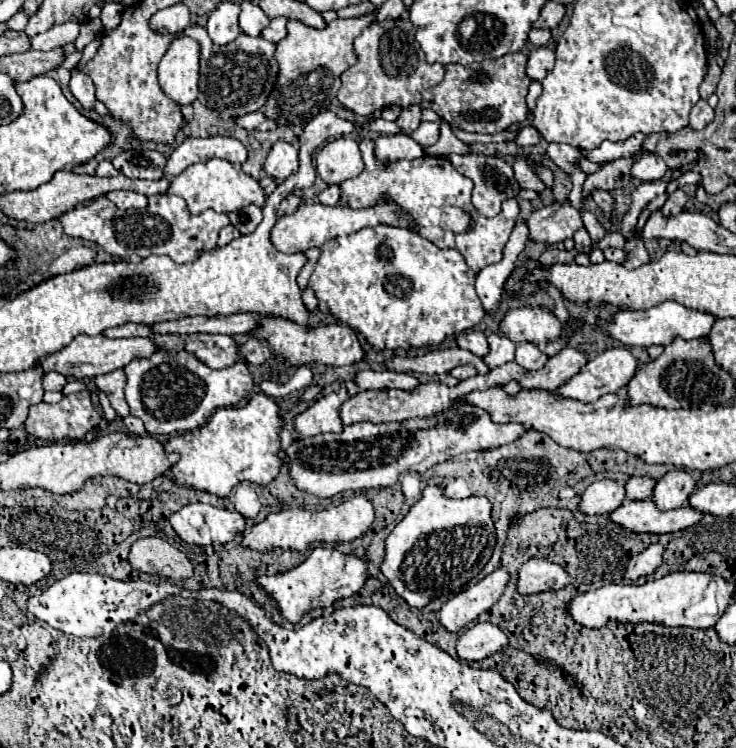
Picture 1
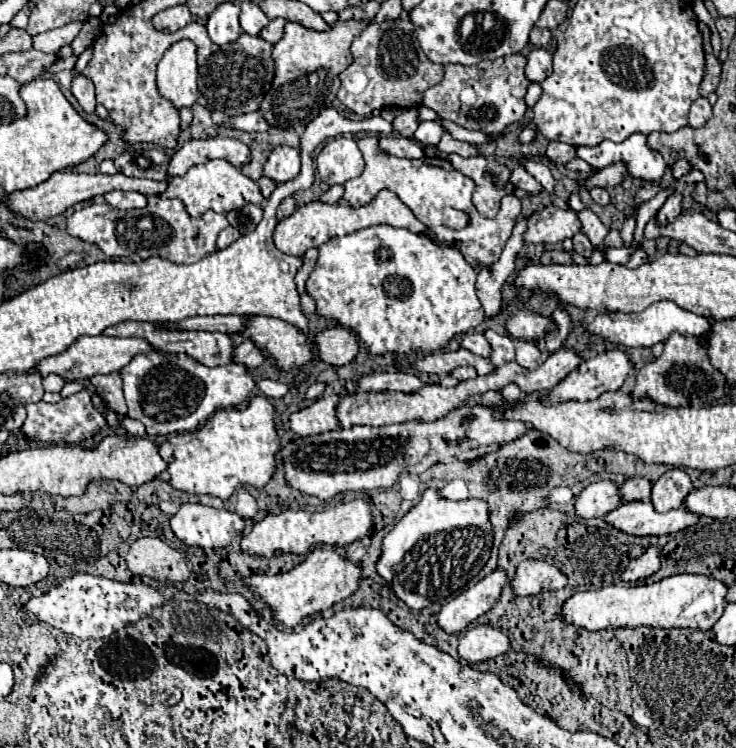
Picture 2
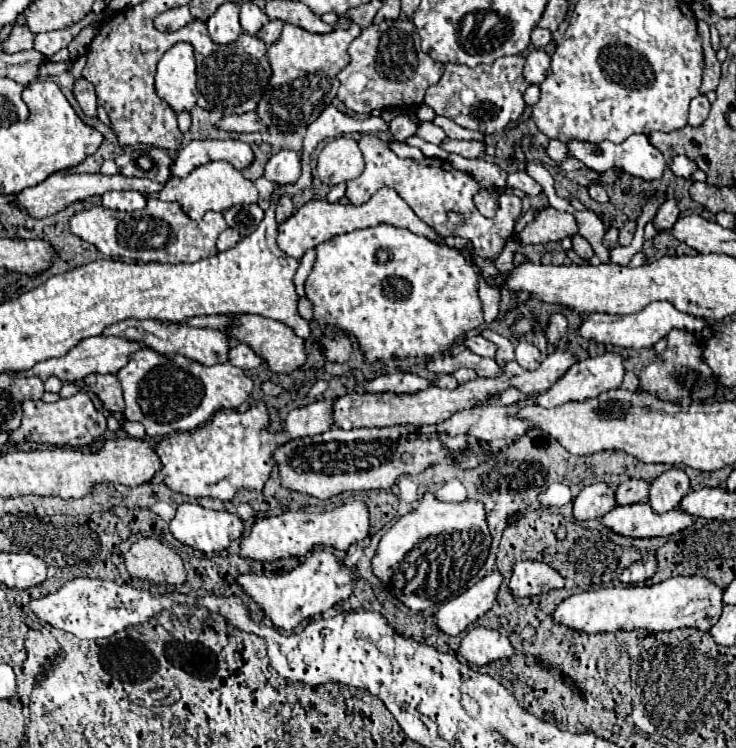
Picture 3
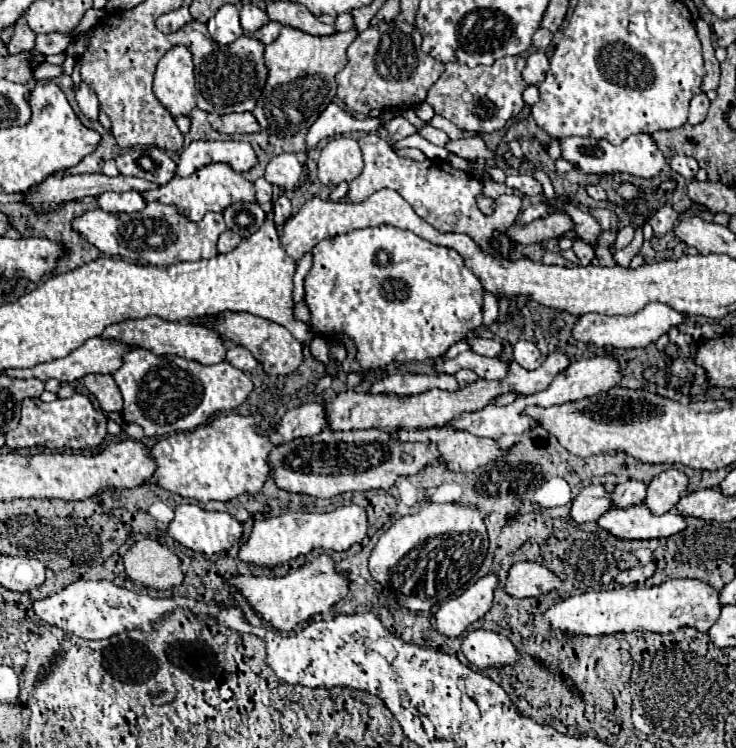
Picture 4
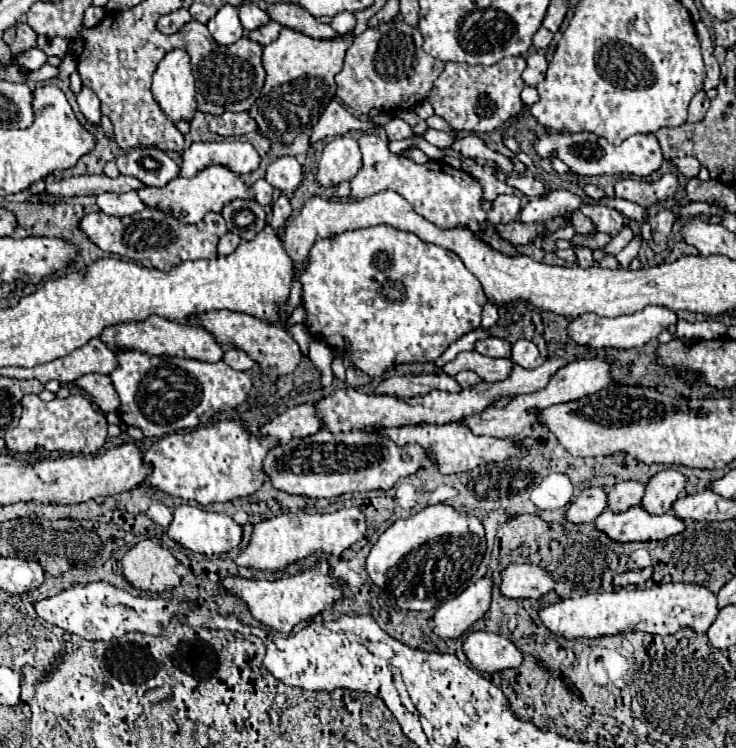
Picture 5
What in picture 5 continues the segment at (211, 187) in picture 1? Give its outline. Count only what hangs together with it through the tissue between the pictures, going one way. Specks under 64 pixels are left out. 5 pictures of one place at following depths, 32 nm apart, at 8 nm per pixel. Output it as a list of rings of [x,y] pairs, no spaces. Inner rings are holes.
[[[220,164],[216,166],[208,166],[204,170],[200,170],[196,176],[192,178],[182,178],[178,176],[176,180],[170,180],[166,186],[162,188],[142,188],[138,190],[138,196],[142,198],[142,202],[146,206],[158,206],[158,208],[168,208],[172,210],[172,214],[188,224],[196,224],[200,222],[208,212],[222,212],[222,208],[226,204],[230,204],[232,200],[252,200],[250,196],[250,186],[236,176],[230,168],[224,168]]]

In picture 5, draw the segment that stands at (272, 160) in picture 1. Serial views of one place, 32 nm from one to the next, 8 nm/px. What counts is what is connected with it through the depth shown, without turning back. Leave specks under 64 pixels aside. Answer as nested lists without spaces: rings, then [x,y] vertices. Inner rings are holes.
[[[280,156],[266,170],[266,182],[278,188],[282,194],[292,194],[302,182],[302,166],[296,156]]]

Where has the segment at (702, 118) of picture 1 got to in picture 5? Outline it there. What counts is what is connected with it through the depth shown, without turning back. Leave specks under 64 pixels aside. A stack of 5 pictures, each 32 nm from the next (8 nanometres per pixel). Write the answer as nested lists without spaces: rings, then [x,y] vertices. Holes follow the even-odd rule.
[[[696,92],[696,96],[692,98],[690,102],[690,110],[688,110],[688,122],[700,122],[706,112],[708,112],[708,106],[710,106],[710,100],[706,96],[706,92]]]

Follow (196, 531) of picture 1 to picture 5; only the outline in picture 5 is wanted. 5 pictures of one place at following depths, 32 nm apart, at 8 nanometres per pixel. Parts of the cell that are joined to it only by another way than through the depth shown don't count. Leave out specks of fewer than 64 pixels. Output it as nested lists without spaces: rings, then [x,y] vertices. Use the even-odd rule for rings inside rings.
[[[182,504],[174,510],[174,520],[170,522],[168,536],[192,552],[210,556],[210,554],[220,554],[220,552],[228,552],[228,550],[236,548],[242,540],[242,526],[238,522],[234,522],[234,518],[228,514],[206,512],[198,506]]]

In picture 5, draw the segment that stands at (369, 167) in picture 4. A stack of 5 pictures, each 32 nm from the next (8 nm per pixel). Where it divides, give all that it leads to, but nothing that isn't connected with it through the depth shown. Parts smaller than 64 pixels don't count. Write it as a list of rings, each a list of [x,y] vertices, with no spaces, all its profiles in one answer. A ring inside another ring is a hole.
[[[366,134],[358,140],[360,152],[362,152],[362,168],[360,172],[350,180],[350,198],[352,200],[364,200],[380,190],[394,190],[404,200],[412,204],[412,208],[426,218],[428,222],[436,224],[438,228],[468,228],[476,238],[482,238],[482,234],[488,228],[496,228],[500,224],[510,224],[516,220],[520,212],[520,198],[514,194],[502,194],[494,200],[494,206],[490,212],[484,212],[480,208],[482,200],[482,186],[480,182],[470,176],[464,170],[456,170],[448,166],[442,160],[430,160],[426,164],[416,164],[410,158],[392,154],[388,150],[388,142],[380,140],[376,134]]]

